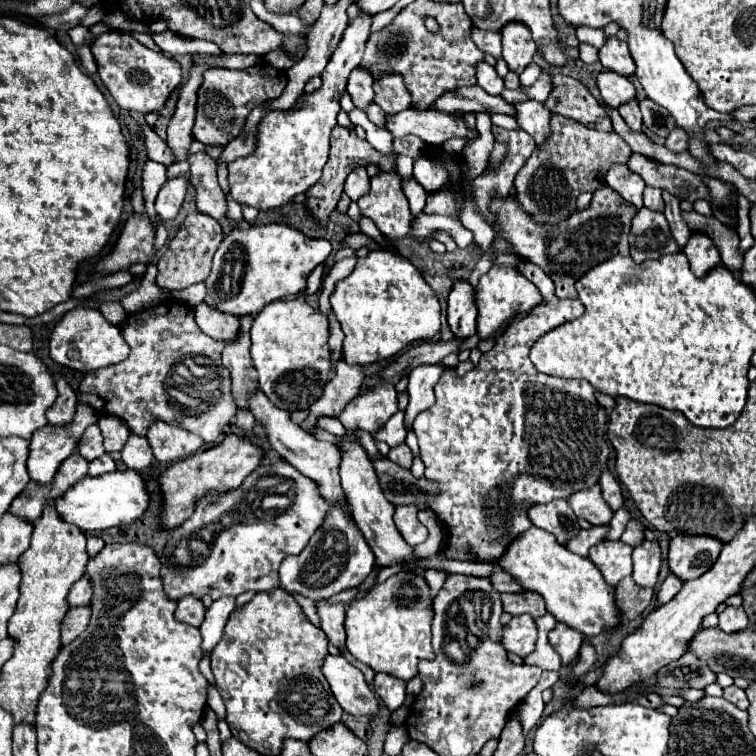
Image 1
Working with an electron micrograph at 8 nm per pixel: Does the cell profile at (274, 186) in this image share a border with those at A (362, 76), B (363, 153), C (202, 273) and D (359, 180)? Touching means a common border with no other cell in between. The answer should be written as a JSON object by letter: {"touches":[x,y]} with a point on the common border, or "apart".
{"A":{"touches":[349,74]},"B":{"touches":[326,161]},"C":"apart","D":"apart"}

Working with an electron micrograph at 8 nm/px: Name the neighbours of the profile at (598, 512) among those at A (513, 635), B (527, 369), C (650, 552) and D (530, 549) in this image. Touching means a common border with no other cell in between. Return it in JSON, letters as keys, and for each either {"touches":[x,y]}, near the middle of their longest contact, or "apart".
{"A":"apart","B":{"touches":[582,489]},"C":"apart","D":"apart"}

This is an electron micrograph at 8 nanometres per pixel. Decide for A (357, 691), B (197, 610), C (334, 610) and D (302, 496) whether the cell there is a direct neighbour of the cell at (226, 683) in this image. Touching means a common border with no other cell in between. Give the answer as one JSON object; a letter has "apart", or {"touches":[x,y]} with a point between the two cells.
{"A":{"touches":[329,687]},"B":"apart","C":{"touches":[324,633]},"D":{"touches":[267,590]}}

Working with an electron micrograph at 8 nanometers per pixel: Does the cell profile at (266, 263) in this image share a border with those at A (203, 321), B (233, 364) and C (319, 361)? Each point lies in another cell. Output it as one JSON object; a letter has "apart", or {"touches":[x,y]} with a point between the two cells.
{"A":{"touches":[220,310]},"B":{"touches":[246,314]},"C":{"touches":[276,300]}}

